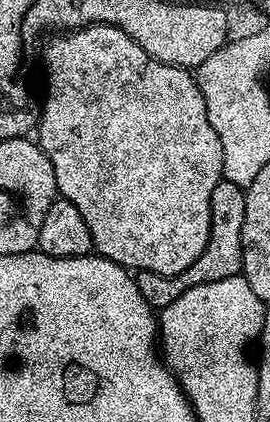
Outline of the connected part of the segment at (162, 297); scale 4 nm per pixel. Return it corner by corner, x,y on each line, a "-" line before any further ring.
222,179
215,183
215,191
211,191
211,227
207,247
203,247
203,255
187,267
187,271
176,273
170,277
160,277
146,269
136,274
135,280
139,287
139,295
147,299
147,303
155,311
163,310
167,303
175,303
183,291
203,283
215,283
215,279
227,279
238,276
243,263
243,215
247,212
245,190
233,182

